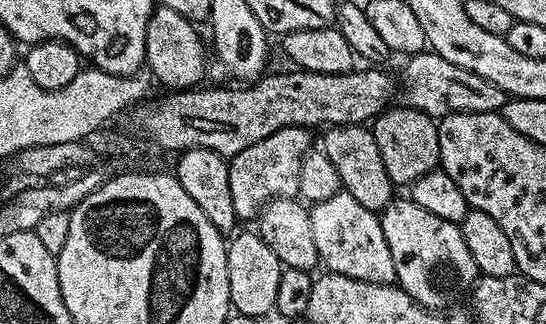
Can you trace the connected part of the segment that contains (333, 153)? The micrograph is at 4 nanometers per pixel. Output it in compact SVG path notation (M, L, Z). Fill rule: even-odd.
M332 125L324 132L326 134L321 150L333 166L337 167L337 174L341 177L344 191L353 194L353 198L370 212L377 214L383 211L394 199L395 185L381 160L374 131L366 125Z

